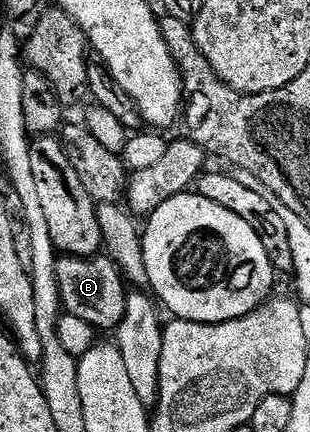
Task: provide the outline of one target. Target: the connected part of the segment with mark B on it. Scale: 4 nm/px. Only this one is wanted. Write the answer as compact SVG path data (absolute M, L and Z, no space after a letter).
M106 254L90 256L60 255L57 259L57 286L61 290L63 311L87 322L93 329L114 333L125 318L125 302L129 291L125 277Z

